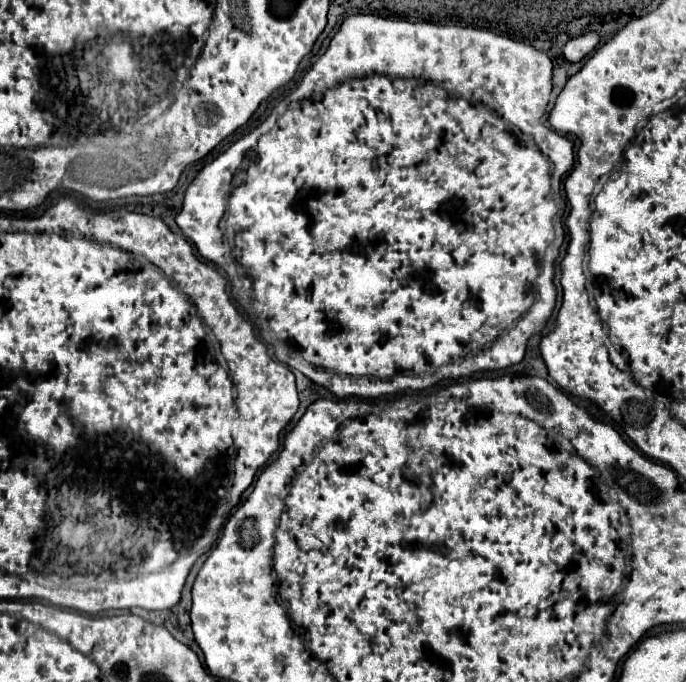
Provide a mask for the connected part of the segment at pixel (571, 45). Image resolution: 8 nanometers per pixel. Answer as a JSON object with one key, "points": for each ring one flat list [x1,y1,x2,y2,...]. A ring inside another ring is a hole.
{"points":[[585,33,575,39,569,39,567,45,563,47,563,57,569,63,579,63,583,61,599,43,599,33]]}

